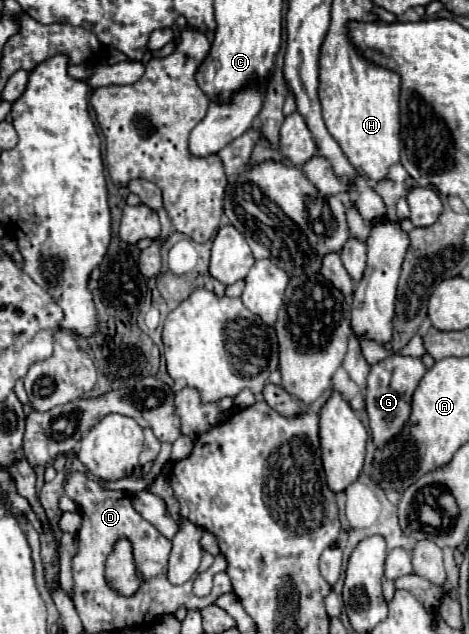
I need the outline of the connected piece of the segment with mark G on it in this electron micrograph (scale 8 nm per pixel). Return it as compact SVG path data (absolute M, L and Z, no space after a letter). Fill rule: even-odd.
M392 356L384 362L370 366L368 388L366 388L366 410L370 418L370 430L374 436L374 444L380 448L390 442L404 426L410 416L410 400L412 392L416 390L420 378L424 376L426 368L420 358L412 356Z

